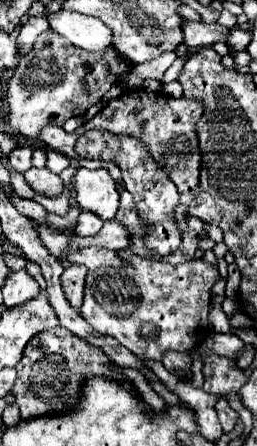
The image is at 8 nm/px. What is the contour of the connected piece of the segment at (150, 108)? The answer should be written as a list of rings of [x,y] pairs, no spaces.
[[[135,88],[135,90],[127,90],[125,94],[121,94],[119,98],[113,98],[105,104],[105,108],[95,114],[89,122],[85,122],[81,128],[77,128],[73,134],[67,134],[63,128],[57,126],[47,126],[41,130],[39,140],[43,140],[49,148],[63,152],[65,156],[77,160],[77,152],[75,152],[75,140],[91,130],[91,128],[99,128],[99,130],[107,130],[111,134],[117,136],[133,136],[137,138],[147,152],[153,156],[153,160],[161,166],[161,170],[175,182],[177,190],[179,190],[179,206],[175,210],[175,218],[181,224],[183,230],[183,242],[179,246],[179,250],[175,254],[169,254],[167,258],[163,258],[169,264],[181,264],[187,262],[195,256],[197,244],[199,244],[199,236],[195,230],[187,228],[187,206],[189,202],[199,194],[199,172],[201,172],[201,152],[199,152],[199,138],[197,138],[197,122],[203,116],[203,102],[195,100],[195,98],[171,98],[163,92],[147,92],[145,88]]]

